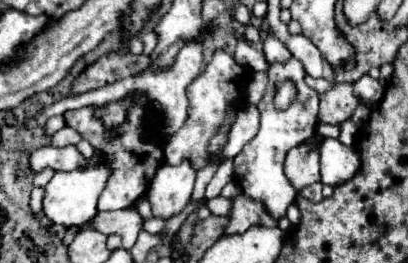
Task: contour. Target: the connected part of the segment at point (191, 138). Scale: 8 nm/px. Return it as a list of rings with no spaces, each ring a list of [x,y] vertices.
[[[224,50],[214,52],[206,70],[198,74],[192,80],[192,84],[186,88],[188,118],[184,126],[166,142],[166,164],[180,164],[182,160],[188,160],[194,170],[200,170],[208,164],[208,160],[214,160],[214,154],[208,152],[208,144],[216,136],[216,132],[222,128],[224,116],[228,112],[228,104],[238,104],[244,98],[246,86],[252,78],[252,74],[247,71],[234,60],[232,54]]]

